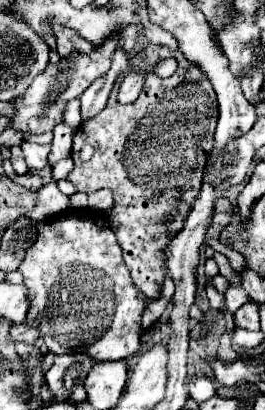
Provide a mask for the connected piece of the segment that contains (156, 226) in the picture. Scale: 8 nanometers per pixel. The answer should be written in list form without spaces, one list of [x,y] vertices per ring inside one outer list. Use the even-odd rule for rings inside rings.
[[[150,44],[142,53],[138,53],[132,58],[131,66],[135,66],[136,61],[137,65],[143,67],[144,71],[146,71],[146,75],[144,75],[144,87],[142,87],[142,91],[140,91],[140,97],[138,97],[134,103],[126,103],[126,105],[124,105],[124,103],[118,103],[118,97],[116,97],[118,91],[116,91],[116,87],[114,87],[112,93],[110,93],[110,97],[108,97],[108,103],[106,103],[104,111],[98,113],[96,117],[88,119],[86,123],[82,123],[82,125],[78,127],[78,131],[74,133],[74,147],[72,147],[74,169],[72,169],[72,173],[68,175],[68,179],[70,179],[70,181],[76,185],[76,189],[82,191],[82,193],[92,193],[92,191],[98,191],[98,189],[110,189],[110,191],[114,193],[114,207],[110,209],[108,221],[110,221],[112,231],[114,231],[116,237],[118,237],[120,247],[124,249],[124,261],[126,261],[126,265],[128,265],[128,269],[130,269],[130,275],[132,275],[132,279],[134,279],[134,285],[136,285],[142,293],[146,293],[148,297],[158,297],[158,295],[160,295],[160,287],[162,287],[162,283],[164,283],[164,271],[162,271],[162,269],[164,269],[164,265],[166,265],[166,259],[164,259],[162,249],[166,249],[166,245],[168,245],[166,229],[164,229],[162,223],[164,223],[168,217],[178,215],[178,213],[182,211],[182,203],[178,203],[180,199],[182,199],[182,201],[188,205],[188,209],[190,209],[192,203],[194,203],[194,199],[198,197],[198,191],[200,191],[200,185],[202,185],[202,175],[204,175],[204,169],[206,169],[210,151],[212,151],[212,147],[214,147],[214,129],[216,129],[216,121],[218,121],[218,105],[216,105],[214,87],[212,87],[210,79],[206,77],[206,73],[198,71],[200,67],[198,67],[196,63],[187,60],[180,50],[173,51],[165,46]],[[170,57],[177,59],[178,69],[176,69],[176,73],[174,73],[172,77],[162,79],[162,77],[158,77],[158,75],[152,71],[152,67],[156,67],[156,63],[161,59]],[[80,145],[92,145],[92,147],[94,147],[94,155],[90,157],[90,161],[82,161],[82,159],[80,159]]]

